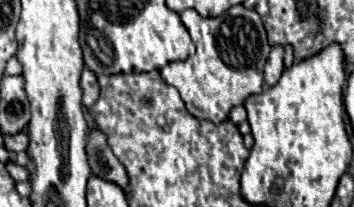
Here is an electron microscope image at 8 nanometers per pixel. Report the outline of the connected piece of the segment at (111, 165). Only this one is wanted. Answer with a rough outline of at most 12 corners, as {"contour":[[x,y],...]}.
{"contour":[[101,130],[89,132],[87,154],[95,176],[121,188],[129,182]]}

